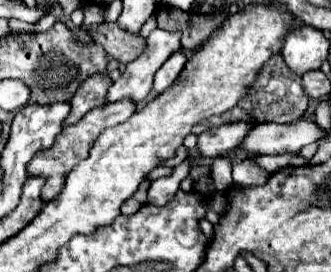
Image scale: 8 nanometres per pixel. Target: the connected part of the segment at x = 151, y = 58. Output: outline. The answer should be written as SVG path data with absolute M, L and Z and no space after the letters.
M155 28L147 38L145 52L131 64L127 64L121 78L111 84L107 92L107 102L119 102L123 98L141 102L151 90L157 68L179 48L181 44L177 32Z

